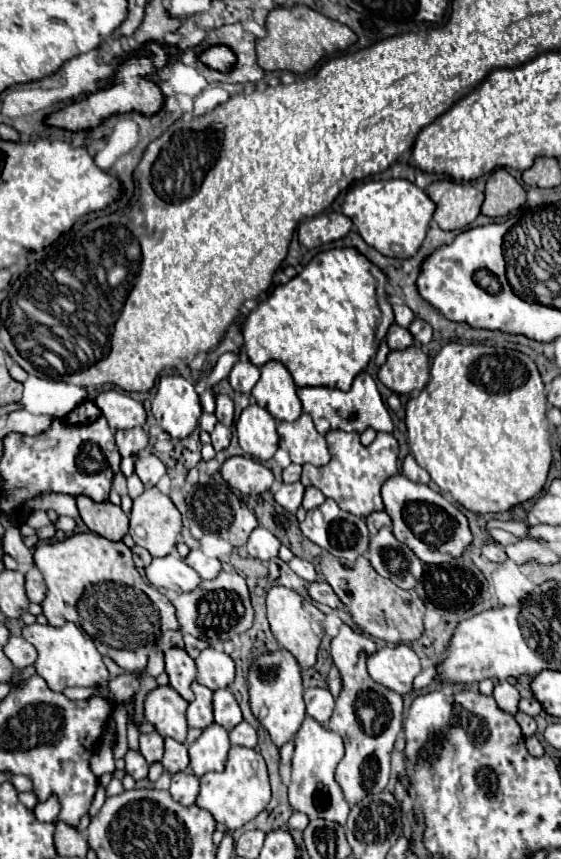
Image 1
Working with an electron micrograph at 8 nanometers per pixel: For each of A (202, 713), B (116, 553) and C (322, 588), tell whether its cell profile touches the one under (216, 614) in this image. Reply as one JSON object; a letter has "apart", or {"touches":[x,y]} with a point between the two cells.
{"A":"apart","B":{"touches":[175,613]},"C":"apart"}

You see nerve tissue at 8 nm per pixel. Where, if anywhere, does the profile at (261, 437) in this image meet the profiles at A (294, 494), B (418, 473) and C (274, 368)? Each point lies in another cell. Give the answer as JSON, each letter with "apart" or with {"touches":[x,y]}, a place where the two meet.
{"A":"apart","B":"apart","C":{"touches":[267,410]}}

